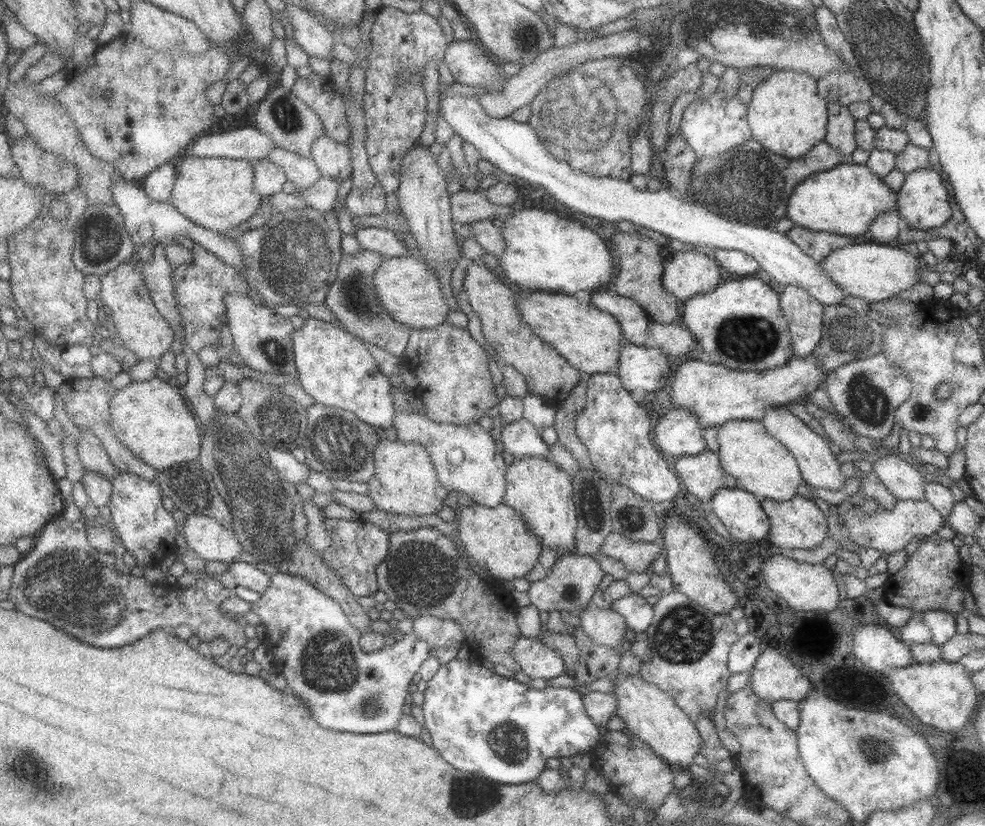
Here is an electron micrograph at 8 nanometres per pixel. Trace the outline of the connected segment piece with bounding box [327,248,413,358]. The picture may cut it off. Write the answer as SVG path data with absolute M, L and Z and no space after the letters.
M364 248L355 255L345 254L345 259L341 260L338 278L329 288L327 305L347 331L362 341L372 342L372 345L405 358L413 336L413 329L402 322L398 323L398 320L392 316L392 312L383 303L376 284L378 271L386 261L387 258L382 253Z

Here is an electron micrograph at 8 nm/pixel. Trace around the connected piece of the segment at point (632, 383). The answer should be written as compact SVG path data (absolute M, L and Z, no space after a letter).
M624 343L621 346L619 378L630 392L643 389L648 392L663 392L668 378L674 374L668 355L650 345Z

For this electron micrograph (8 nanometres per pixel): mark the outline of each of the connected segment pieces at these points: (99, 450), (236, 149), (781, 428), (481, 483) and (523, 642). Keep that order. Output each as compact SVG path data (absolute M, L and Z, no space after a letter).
M92 429L82 430L79 453L88 471L100 472L112 481L122 474L114 465L113 457L110 456L103 440Z
M240 128L218 133L216 130L200 137L193 147L193 155L257 161L266 159L277 148L276 139L260 128Z
M771 408L760 422L770 436L778 439L792 453L804 482L816 488L827 488L834 493L844 489L844 485L848 484L848 478L842 474L841 464L836 460L836 448L812 431L790 408Z
M399 412L395 422L398 438L408 442L419 442L427 446L433 454L434 464L437 465L440 481L451 491L456 490L465 496L472 497L477 503L499 507L505 503L508 494L508 472L510 466L500 452L492 435L482 424L459 425L454 423L439 423L427 414L415 412Z
M522 637L515 648L523 672L532 678L558 678L566 673L566 662L544 639Z

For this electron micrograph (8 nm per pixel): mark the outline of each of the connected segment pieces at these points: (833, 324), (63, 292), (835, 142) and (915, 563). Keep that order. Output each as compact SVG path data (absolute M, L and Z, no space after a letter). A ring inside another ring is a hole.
M848 304L828 305L824 309L822 340L812 356L818 358L820 366L829 372L835 371L838 366L844 366L854 360L862 360L868 356L884 351L885 328L874 320L874 315L864 315L852 309Z
M80 186L72 192L61 195L59 192L48 192L45 196L45 210L38 219L29 224L24 231L16 231L11 239L10 261L13 266L11 283L18 306L24 311L26 318L32 321L37 330L37 336L42 336L56 348L66 348L83 345L98 346L104 353L114 352L114 356L124 362L124 368L132 371L142 361L126 344L120 346L118 339L110 341L105 332L98 332L96 323L88 316L86 296L86 276L75 261L77 245L77 228L80 220L92 205L90 197ZM64 197L72 207L73 213L68 221L56 220L51 215L51 206L56 199Z
M839 102L827 103L828 127L825 141L844 155L843 162L852 163L852 152L857 148L854 120L848 106Z
M938 533L921 540L907 563L882 586L879 594L894 606L912 611L942 610L955 615L963 612L966 591L969 590L968 565L960 559L958 547Z

